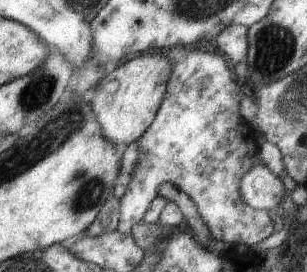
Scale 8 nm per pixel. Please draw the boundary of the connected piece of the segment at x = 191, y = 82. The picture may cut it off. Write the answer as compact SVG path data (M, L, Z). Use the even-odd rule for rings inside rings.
M176 47L168 53L168 59L174 63L172 75L154 121L138 139L140 157L127 185L128 191L120 198L117 230L124 235L130 234L132 227L142 222L152 200L159 195L159 186L168 182L192 199L214 239L250 248L275 231L268 211L250 207L240 195L240 181L244 175L252 171L254 165L264 164L258 151L260 132L246 123L240 113L240 99L246 89L238 89L238 83L234 81L230 71L230 62L224 55Z

